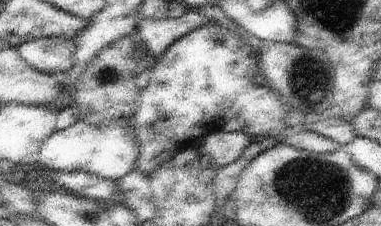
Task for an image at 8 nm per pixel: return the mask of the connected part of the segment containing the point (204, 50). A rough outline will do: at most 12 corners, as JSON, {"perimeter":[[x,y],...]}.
{"perimeter":[[217,23],[157,59],[133,116],[151,175],[233,117],[287,129],[258,53]]}

